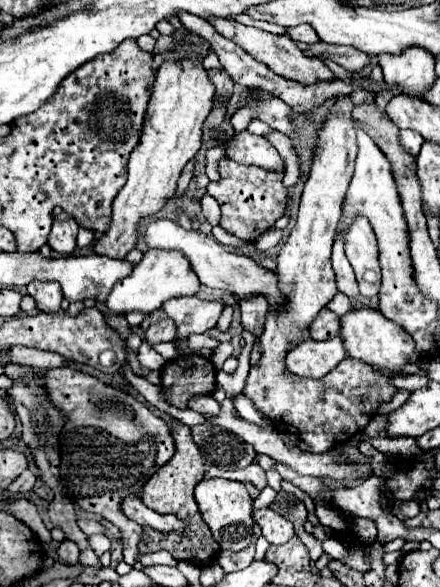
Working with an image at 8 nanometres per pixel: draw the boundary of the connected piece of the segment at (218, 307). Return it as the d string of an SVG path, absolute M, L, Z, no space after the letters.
M178 297L168 299L162 309L168 317L174 319L178 327L178 339L184 339L192 333L204 333L206 329L214 327L224 309L224 301L200 301L198 297Z

